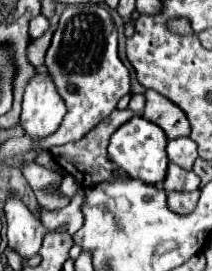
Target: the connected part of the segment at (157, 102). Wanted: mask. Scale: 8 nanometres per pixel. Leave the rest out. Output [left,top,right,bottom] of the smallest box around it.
[143,89,191,139]

